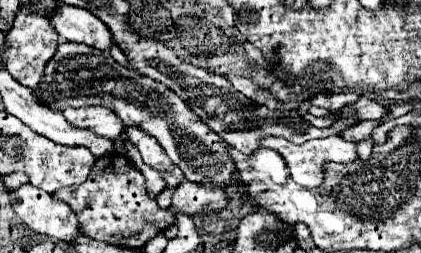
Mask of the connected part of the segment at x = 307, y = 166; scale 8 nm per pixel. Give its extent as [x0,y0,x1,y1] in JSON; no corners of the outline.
[261,135,359,187]

